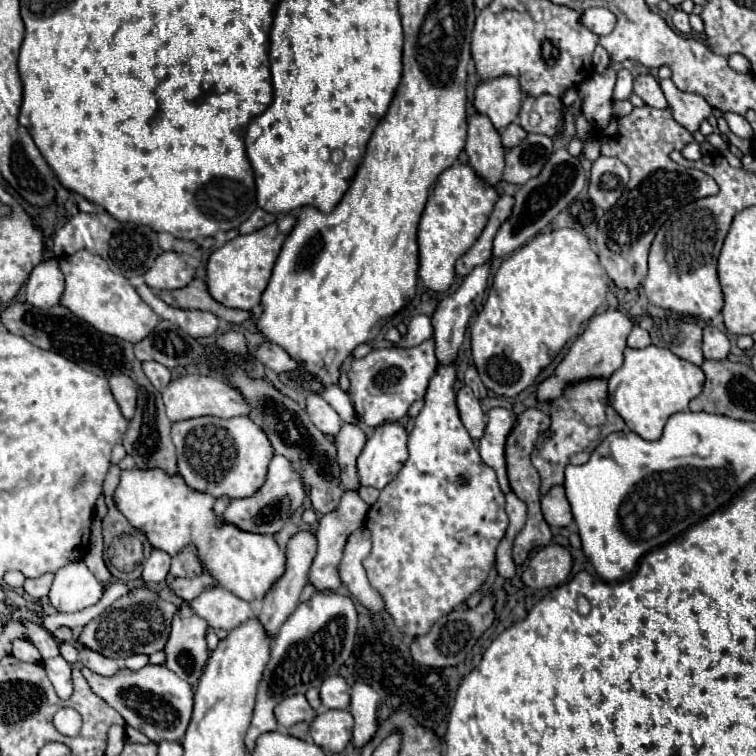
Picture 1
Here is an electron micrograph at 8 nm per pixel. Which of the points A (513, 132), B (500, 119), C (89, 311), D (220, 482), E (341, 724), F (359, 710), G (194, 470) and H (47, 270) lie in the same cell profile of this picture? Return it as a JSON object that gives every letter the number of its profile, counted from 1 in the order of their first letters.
{"A":1,"B":2,"C":3,"D":4,"E":5,"F":6,"G":4,"H":7}

